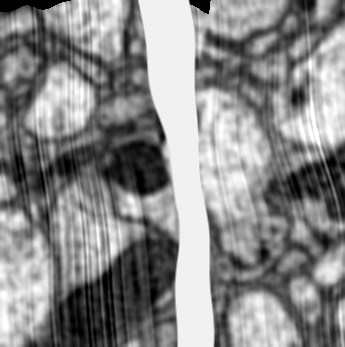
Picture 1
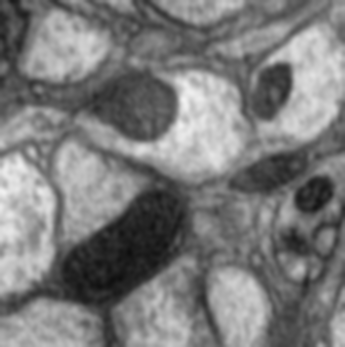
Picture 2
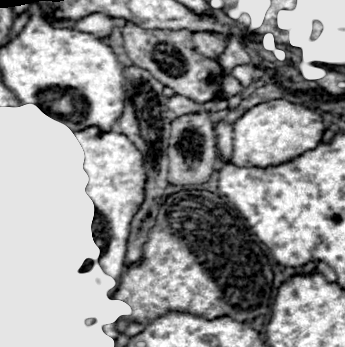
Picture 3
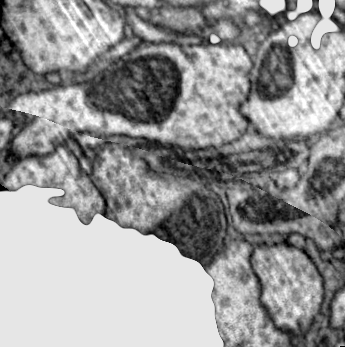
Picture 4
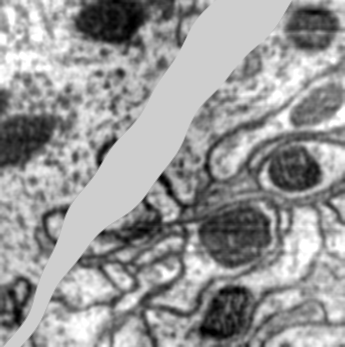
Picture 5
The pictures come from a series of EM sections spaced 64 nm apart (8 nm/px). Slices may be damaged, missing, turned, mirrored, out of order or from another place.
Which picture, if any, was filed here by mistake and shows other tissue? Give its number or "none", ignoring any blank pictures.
5

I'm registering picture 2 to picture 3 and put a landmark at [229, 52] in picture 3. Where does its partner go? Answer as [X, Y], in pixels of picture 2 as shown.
[320, 259]

